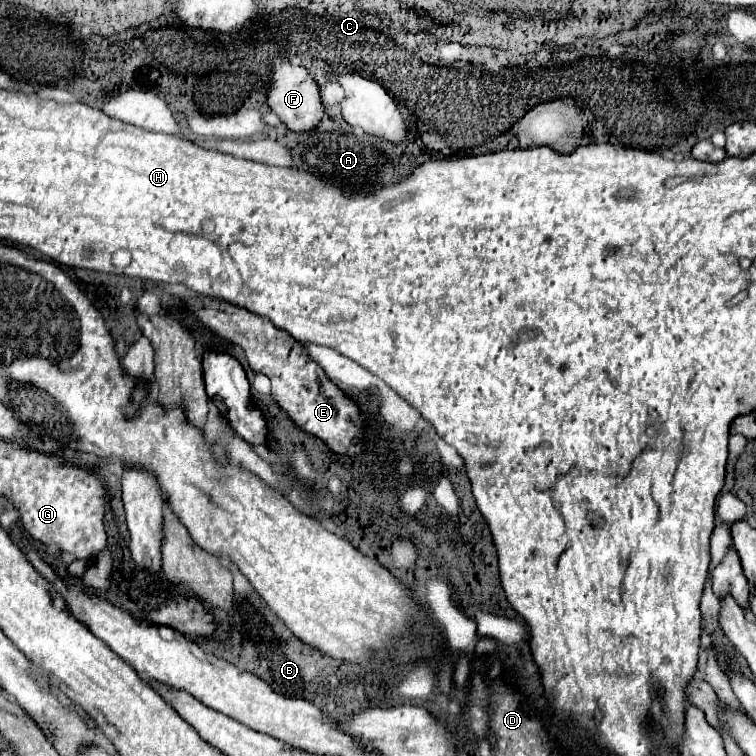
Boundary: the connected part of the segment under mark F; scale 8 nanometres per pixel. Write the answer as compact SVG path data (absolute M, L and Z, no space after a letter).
M276 55L272 61L272 75L270 75L270 91L268 91L268 105L280 117L280 121L296 133L312 131L320 125L324 117L324 105L320 101L320 91L316 81L308 75L306 69L294 69L282 55Z

